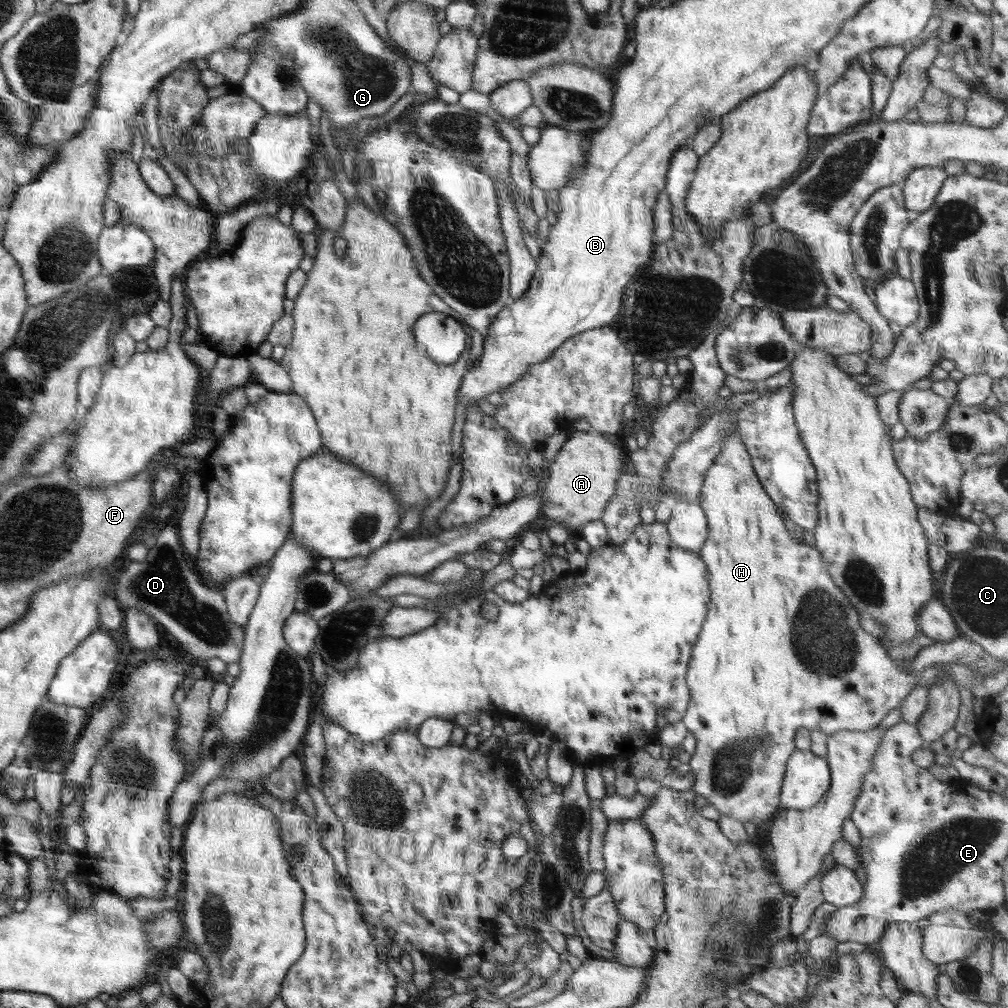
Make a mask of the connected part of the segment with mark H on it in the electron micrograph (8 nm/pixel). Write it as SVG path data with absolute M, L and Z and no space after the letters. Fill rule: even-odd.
M736 423L728 433L724 434L722 451L719 452L714 464L706 471L699 495L699 506L704 510L709 531L707 539L703 547L699 549L698 554L702 562L706 564L706 570L708 570L711 595L701 633L691 650L685 676L685 683L690 689L690 702L681 721L697 740L695 751L691 753L689 761L690 772L694 774L694 784L692 784L691 789L696 795L704 796L721 816L729 814L742 823L752 822L755 826L760 826L766 820L770 820L772 816L776 816L774 812L781 806L779 802L786 765L796 749L795 734L799 728L804 727L809 731L818 729L826 735L838 731L872 730L872 728L880 725L890 710L899 706L901 701L913 690L913 686L922 685L929 690L936 681L946 677L955 682L958 690L965 688L971 690L972 693L972 687L980 680L980 677L984 679L987 676L983 672L974 672L965 664L956 664L955 662L939 663L916 675L901 671L897 667L897 664L888 656L887 650L881 646L880 638L868 634L861 627L861 614L852 606L844 592L838 589L832 581L820 551L817 548L812 548L805 541L796 541L789 534L789 530L786 529L782 521L782 514L780 514L770 496L766 494L760 480L754 473L752 458L748 455L742 439L740 439Z

